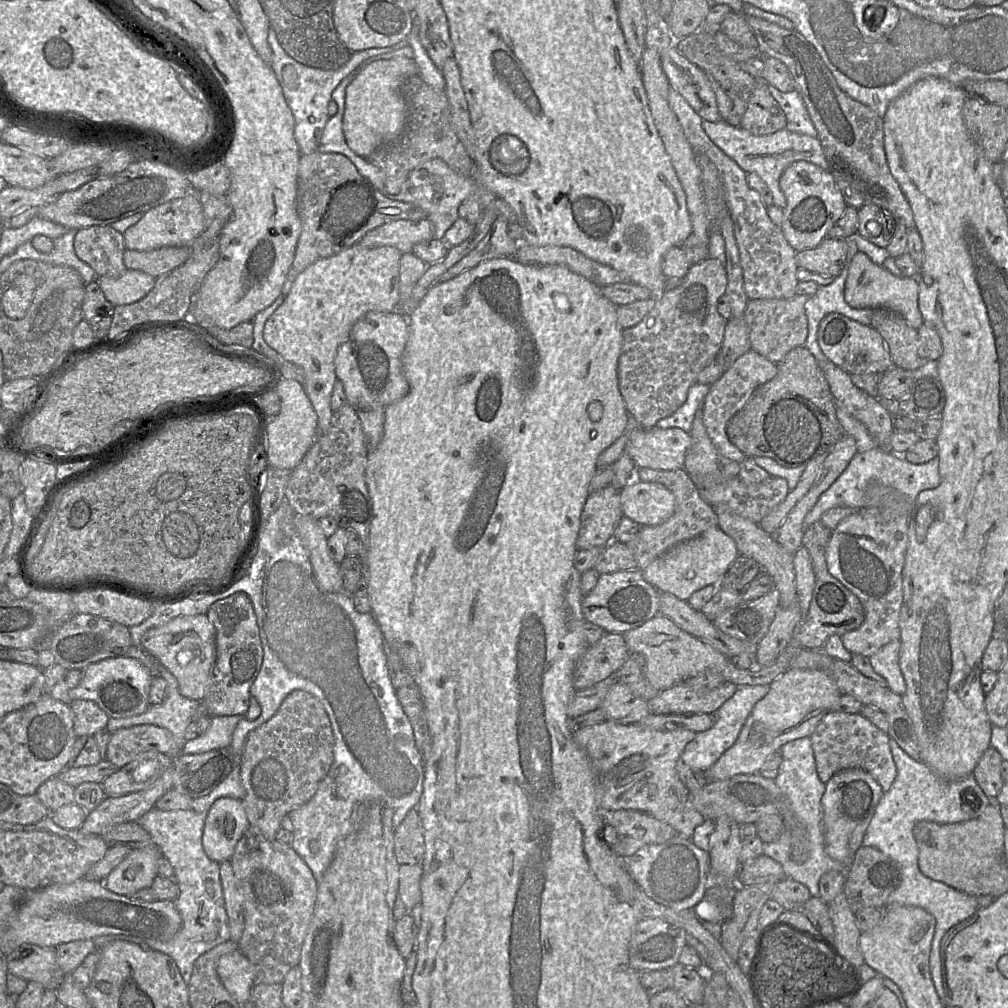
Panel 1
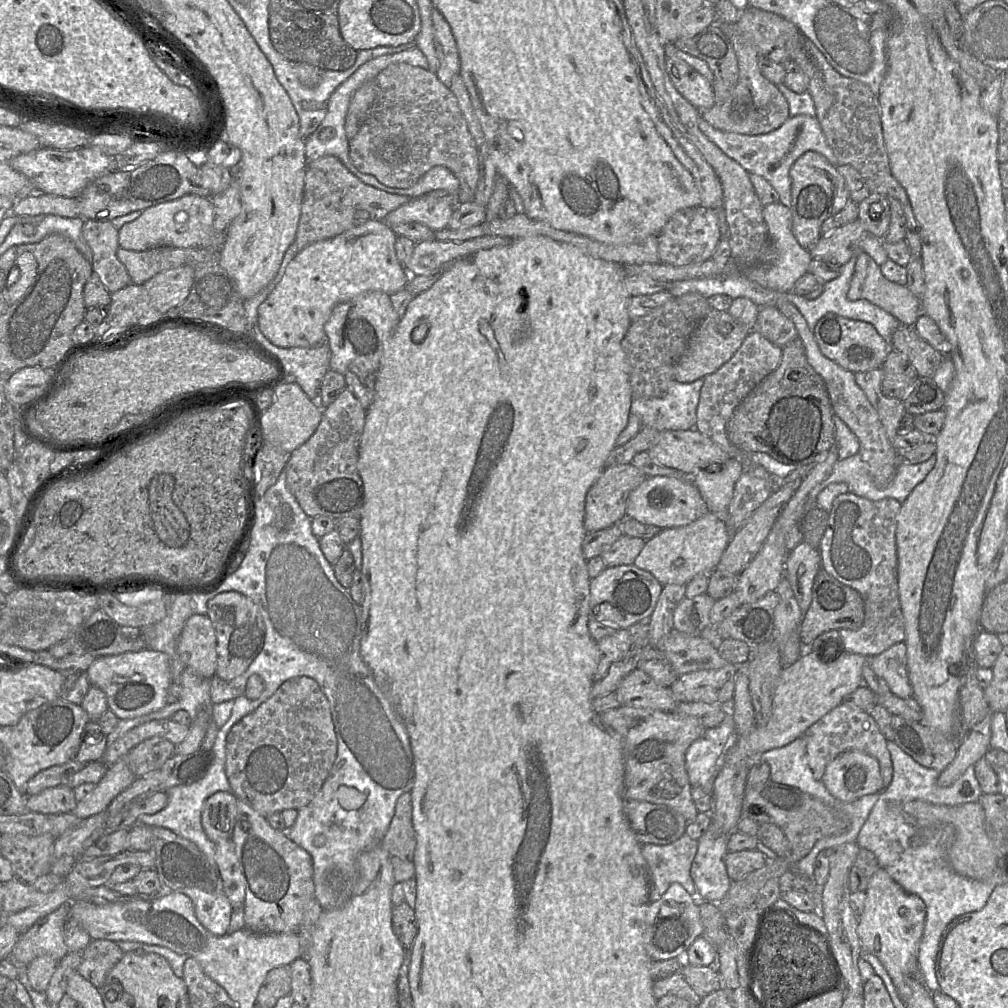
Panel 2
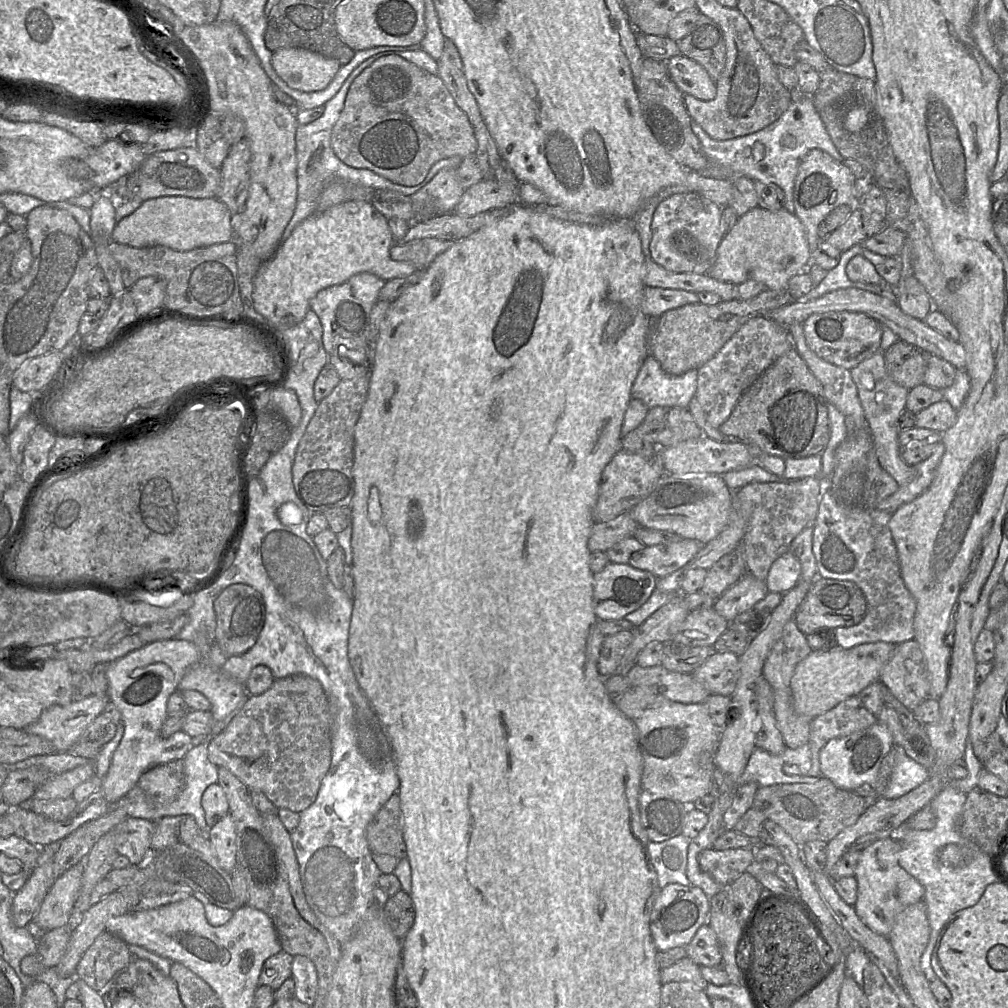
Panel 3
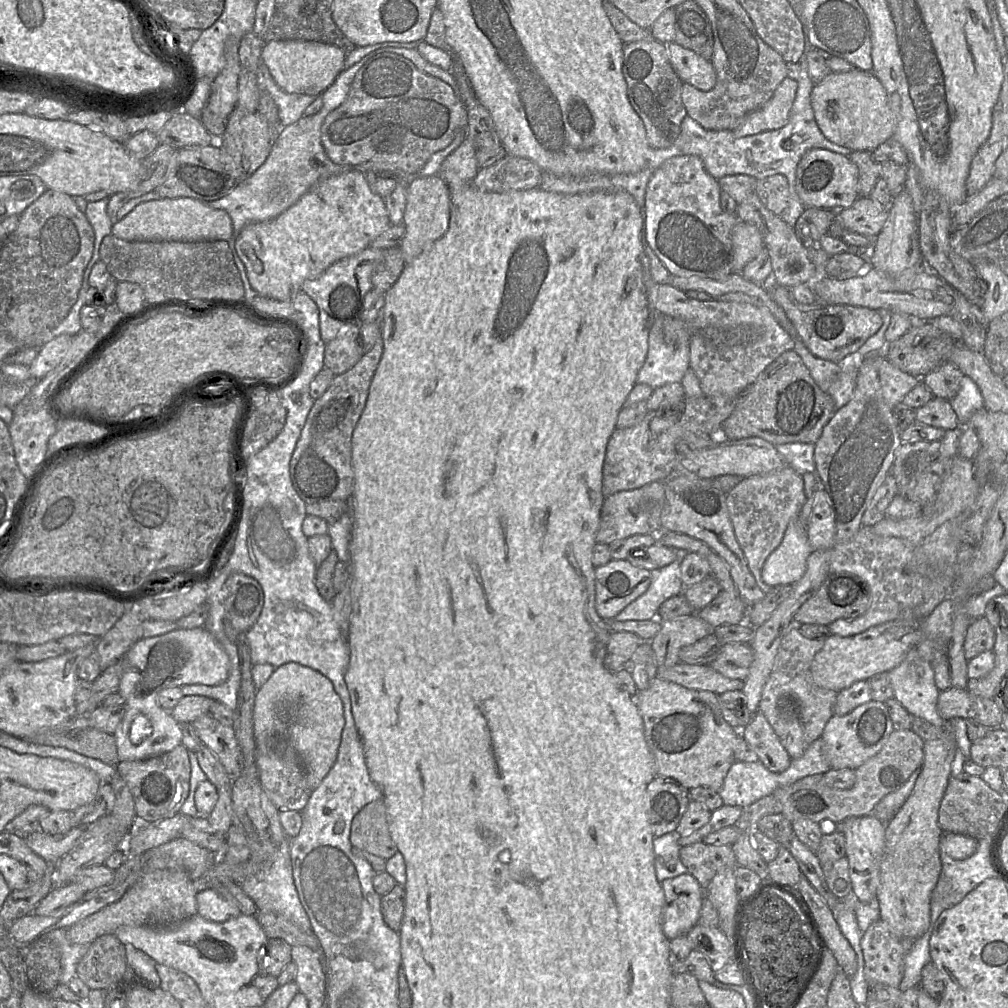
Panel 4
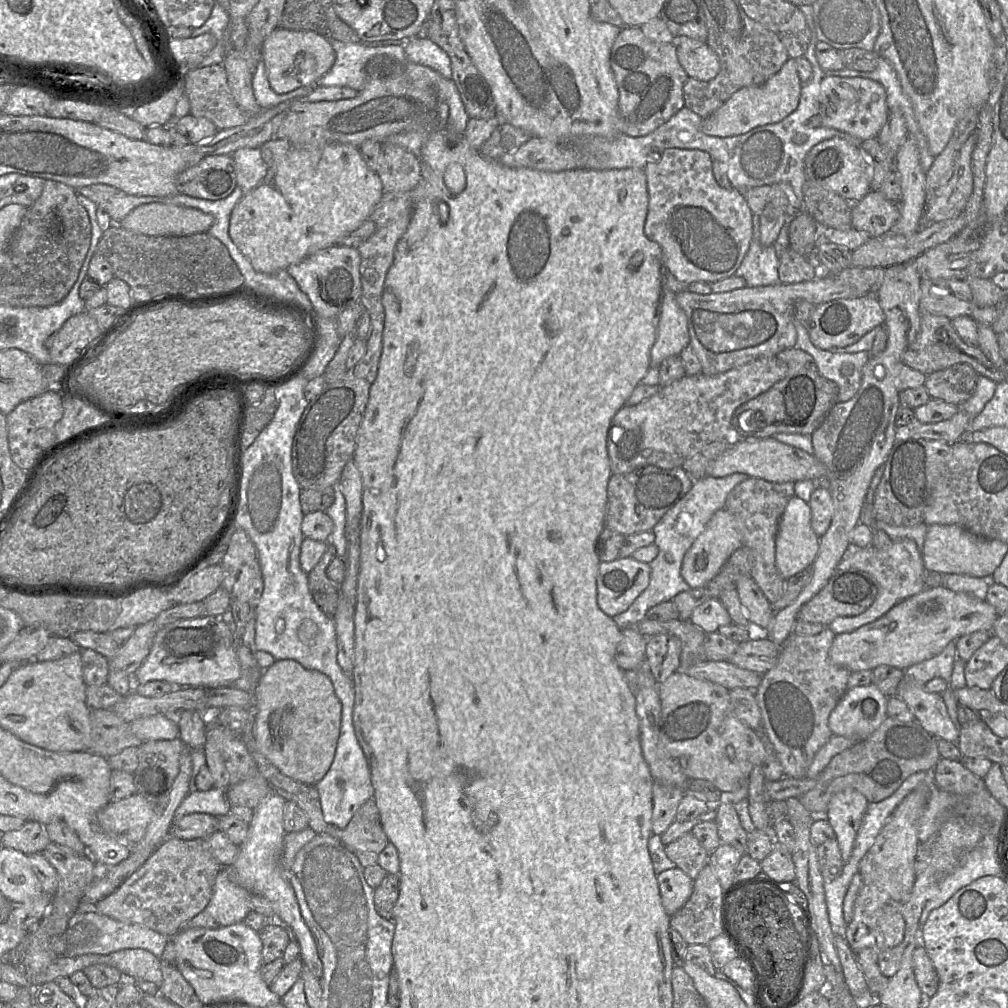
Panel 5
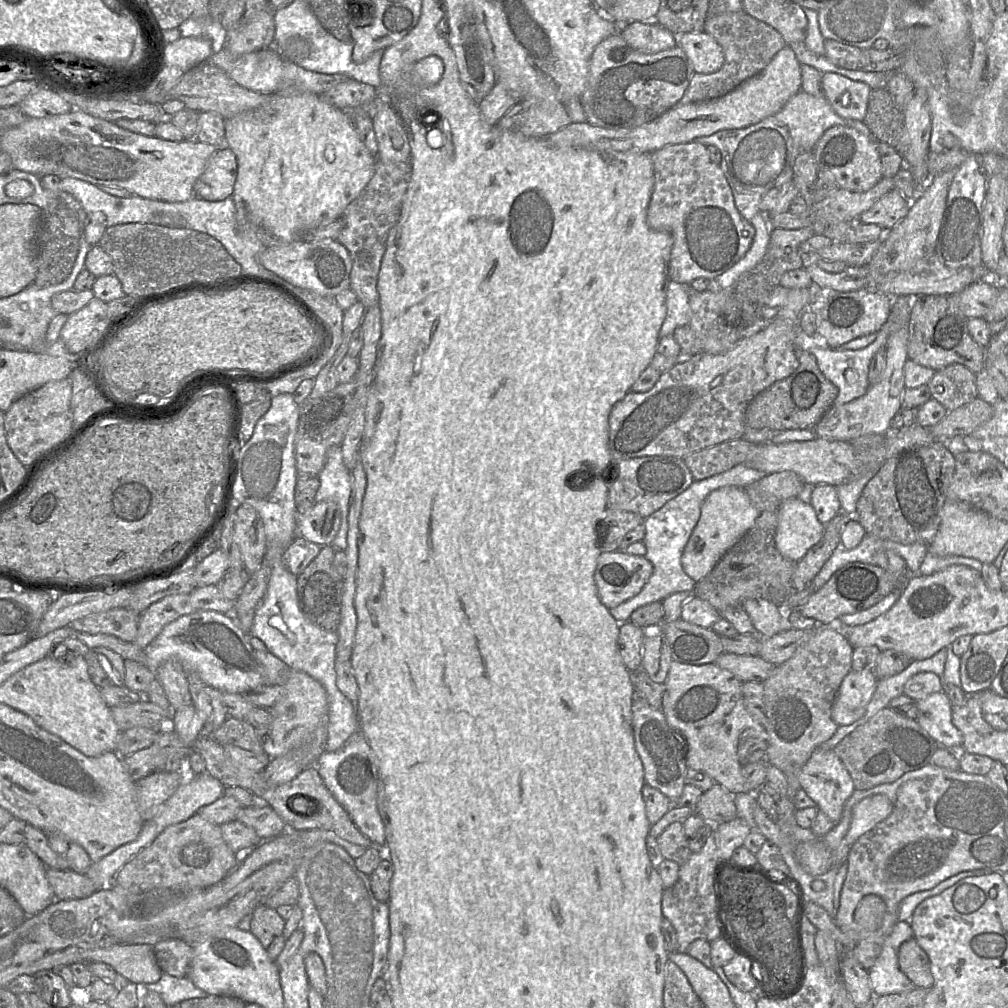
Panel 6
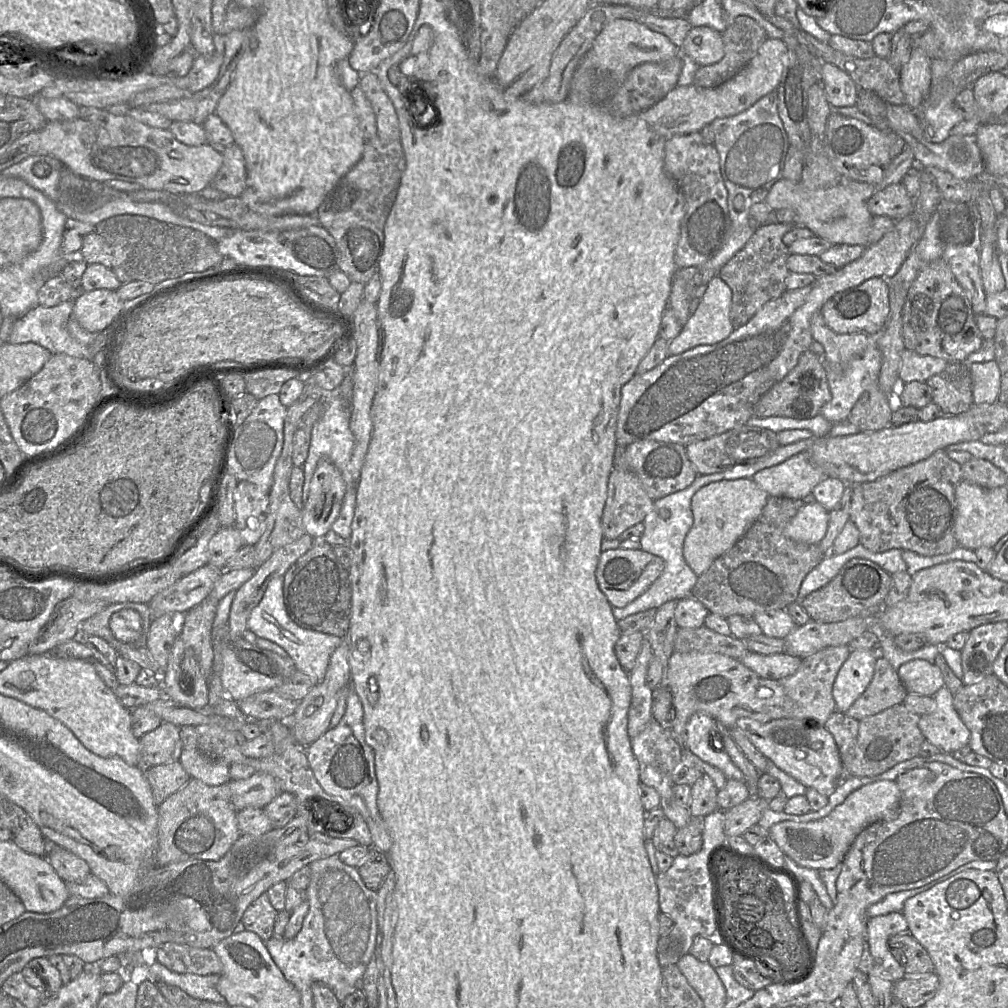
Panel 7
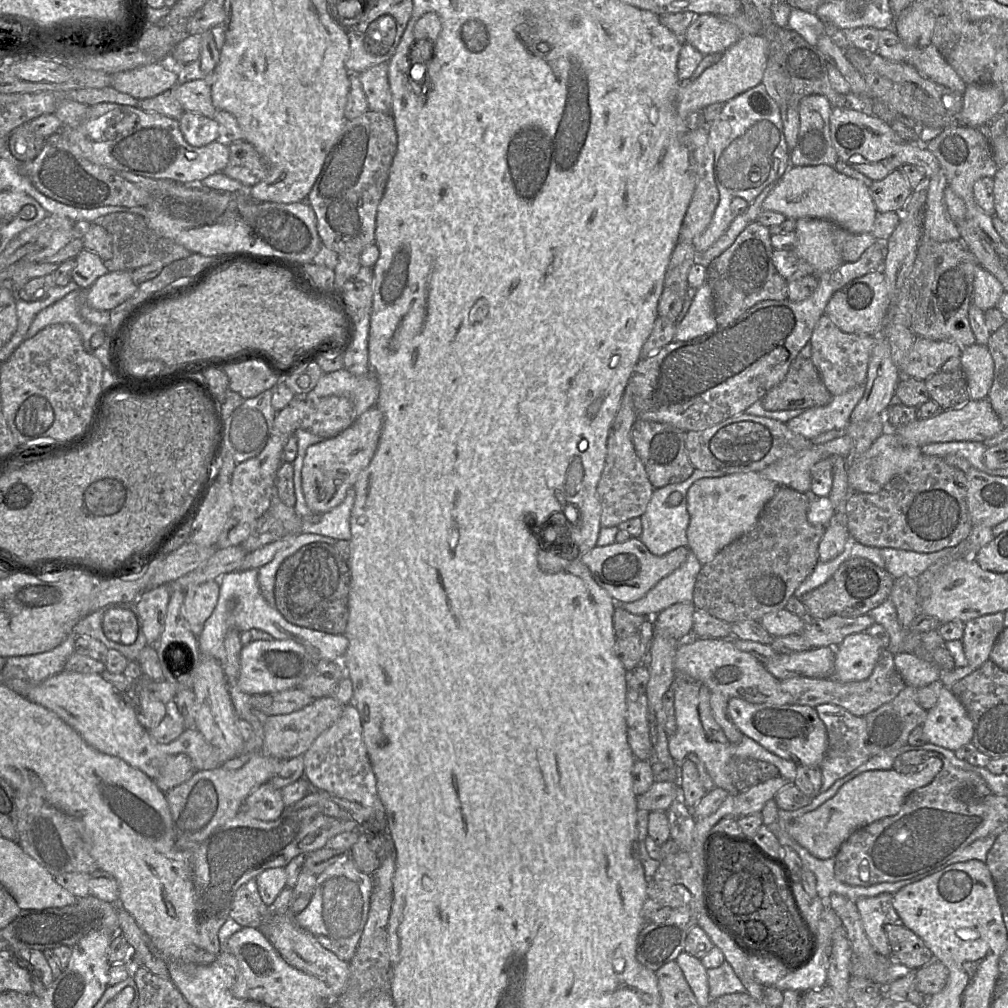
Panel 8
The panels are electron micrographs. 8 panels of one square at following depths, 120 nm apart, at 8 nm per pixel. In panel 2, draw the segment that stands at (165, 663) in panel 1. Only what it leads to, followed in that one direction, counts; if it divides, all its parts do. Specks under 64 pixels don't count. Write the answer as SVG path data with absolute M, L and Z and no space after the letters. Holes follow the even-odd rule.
M192 615L177 640L177 654L185 667L198 676L212 679L217 668L217 637L207 615Z

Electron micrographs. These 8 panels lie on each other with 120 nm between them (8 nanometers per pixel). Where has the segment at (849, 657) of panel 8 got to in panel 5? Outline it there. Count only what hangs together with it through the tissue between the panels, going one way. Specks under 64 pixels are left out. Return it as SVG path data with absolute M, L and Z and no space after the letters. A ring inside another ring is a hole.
M873 683L847 689L829 716L829 728L834 735L853 742L863 740L888 717L887 701Z

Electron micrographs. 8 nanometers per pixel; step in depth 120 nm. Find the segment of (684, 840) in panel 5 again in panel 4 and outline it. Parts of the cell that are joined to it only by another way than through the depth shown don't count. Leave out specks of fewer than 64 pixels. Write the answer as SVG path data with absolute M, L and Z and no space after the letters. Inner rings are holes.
M704 842L682 846L679 852L680 860L706 889L714 876L722 869L735 868L736 856L731 845L711 845Z

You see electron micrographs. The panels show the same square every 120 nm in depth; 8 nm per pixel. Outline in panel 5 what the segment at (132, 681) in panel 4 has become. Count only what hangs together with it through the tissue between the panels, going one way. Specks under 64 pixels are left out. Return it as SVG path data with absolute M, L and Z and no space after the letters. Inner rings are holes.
M203 615L160 628L148 656L134 673L140 684L161 680L175 686L220 688L240 677L241 665L228 625L220 617ZM163 714L137 718L130 725L132 733L142 742L179 737L178 726Z

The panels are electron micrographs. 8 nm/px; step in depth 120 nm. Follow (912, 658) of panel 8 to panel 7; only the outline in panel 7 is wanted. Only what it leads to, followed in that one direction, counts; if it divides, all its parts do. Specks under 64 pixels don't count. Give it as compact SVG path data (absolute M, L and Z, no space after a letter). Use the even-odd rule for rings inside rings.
M914 659L902 664L898 675L909 694L934 696L945 685L938 666L927 660Z

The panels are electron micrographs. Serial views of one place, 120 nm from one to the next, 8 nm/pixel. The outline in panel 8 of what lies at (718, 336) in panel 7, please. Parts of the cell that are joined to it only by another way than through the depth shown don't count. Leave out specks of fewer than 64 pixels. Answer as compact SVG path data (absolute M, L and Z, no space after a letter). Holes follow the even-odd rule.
M705 282L695 294L692 304L677 325L673 341L688 341L706 334L717 327L710 286Z

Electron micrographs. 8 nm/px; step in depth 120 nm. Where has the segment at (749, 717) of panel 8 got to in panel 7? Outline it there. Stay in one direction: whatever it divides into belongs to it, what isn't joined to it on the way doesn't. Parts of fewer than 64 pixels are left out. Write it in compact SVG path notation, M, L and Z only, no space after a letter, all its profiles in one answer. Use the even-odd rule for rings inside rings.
M743 717L737 720L736 726L739 727L748 739L755 745L768 759L775 765L792 776L805 787L816 789L823 796L829 797L841 782L843 776L843 764L841 761L838 746L832 734L825 726L806 724L799 718L781 718L766 723Z

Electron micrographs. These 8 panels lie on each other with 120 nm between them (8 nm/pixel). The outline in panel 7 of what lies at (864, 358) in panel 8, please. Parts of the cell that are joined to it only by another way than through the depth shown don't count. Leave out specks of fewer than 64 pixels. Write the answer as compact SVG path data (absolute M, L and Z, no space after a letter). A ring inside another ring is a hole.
M821 312L811 318L811 335L813 340L824 348L823 363L847 365L863 353L868 344L866 333L838 334L826 324Z

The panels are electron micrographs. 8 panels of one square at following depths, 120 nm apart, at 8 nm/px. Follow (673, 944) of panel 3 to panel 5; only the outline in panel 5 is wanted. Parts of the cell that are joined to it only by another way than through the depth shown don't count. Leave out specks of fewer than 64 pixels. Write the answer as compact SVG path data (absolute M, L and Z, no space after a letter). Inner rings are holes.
M677 866L658 874L657 880L664 910L671 917L690 898L693 880Z

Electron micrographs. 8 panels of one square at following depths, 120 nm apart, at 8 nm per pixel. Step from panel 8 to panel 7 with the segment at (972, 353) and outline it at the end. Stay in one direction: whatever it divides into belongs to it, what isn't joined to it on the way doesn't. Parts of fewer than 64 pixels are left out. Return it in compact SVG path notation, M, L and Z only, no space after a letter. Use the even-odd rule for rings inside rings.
M974 362L969 366L973 383L974 404L996 403L1000 393L1001 374L997 362Z

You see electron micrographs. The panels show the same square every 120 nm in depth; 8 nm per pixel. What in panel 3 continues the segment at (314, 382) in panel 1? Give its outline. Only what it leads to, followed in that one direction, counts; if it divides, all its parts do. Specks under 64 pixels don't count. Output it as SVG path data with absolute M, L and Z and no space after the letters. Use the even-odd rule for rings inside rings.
M349 201L322 213L314 213L297 225L290 237L280 244L275 254L260 265L253 278L254 308L267 321L263 322L265 326L279 335L279 330L295 326L304 319L311 309L311 299L319 291L342 284L356 274L367 272L384 281L410 276L418 269L408 262L395 261L391 258L390 249L393 243L388 219L371 202Z

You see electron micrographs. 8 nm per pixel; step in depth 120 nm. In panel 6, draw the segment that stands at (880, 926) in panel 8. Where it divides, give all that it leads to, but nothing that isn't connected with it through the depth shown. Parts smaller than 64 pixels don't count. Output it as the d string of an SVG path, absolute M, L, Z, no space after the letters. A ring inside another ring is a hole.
M898 920L881 945L881 951L868 970L872 990L876 997L908 992L915 986L900 970L898 950L901 944L913 938L908 921Z

